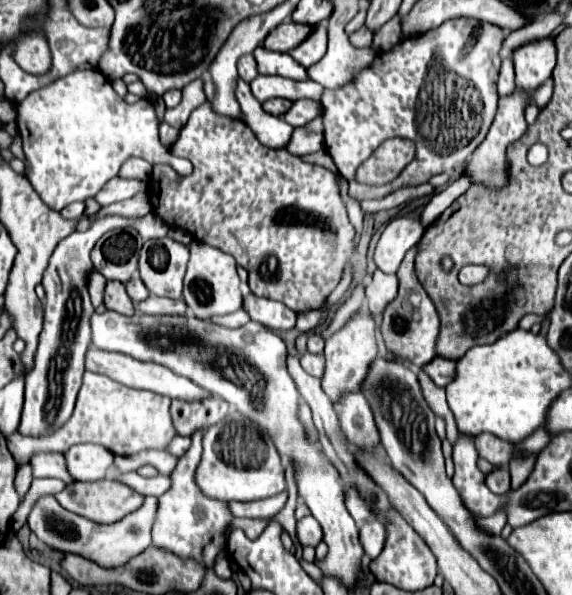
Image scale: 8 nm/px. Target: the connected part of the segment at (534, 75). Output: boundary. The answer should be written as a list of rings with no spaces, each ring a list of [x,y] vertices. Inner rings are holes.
[[[542,39],[528,43],[514,51],[514,71],[516,71],[516,89],[530,93],[536,91],[546,79],[552,77],[556,65],[556,49],[552,39]]]

